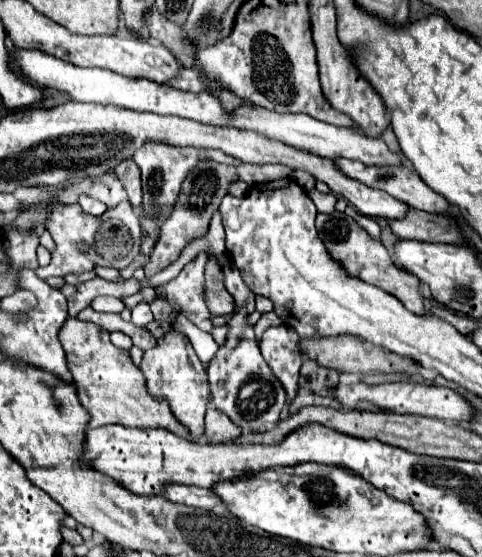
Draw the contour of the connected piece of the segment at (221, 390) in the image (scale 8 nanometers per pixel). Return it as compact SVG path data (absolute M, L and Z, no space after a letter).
M227 264L223 268L225 286L235 298L235 312L231 320L227 320L229 332L227 342L217 350L213 360L207 366L207 376L211 384L211 400L217 410L225 412L237 426L243 428L245 434L259 430L261 426L275 426L279 422L279 412L287 404L287 394L279 384L279 378L271 372L267 362L259 352L259 344L255 340L253 326L247 322L249 314L255 310L255 294L243 284L243 278Z

